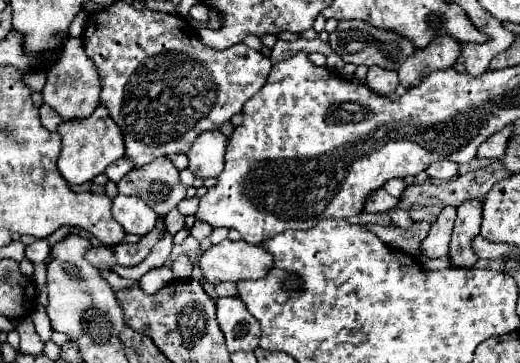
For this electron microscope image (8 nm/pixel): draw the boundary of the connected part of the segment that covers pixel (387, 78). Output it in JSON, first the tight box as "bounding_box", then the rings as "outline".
{"bounding_box":[367,67,399,95],"outline":[[[369,67],[367,85],[371,91],[375,91],[379,95],[389,95],[395,91],[397,83],[399,83],[397,71],[389,71],[389,69],[381,69],[381,67]]]}

